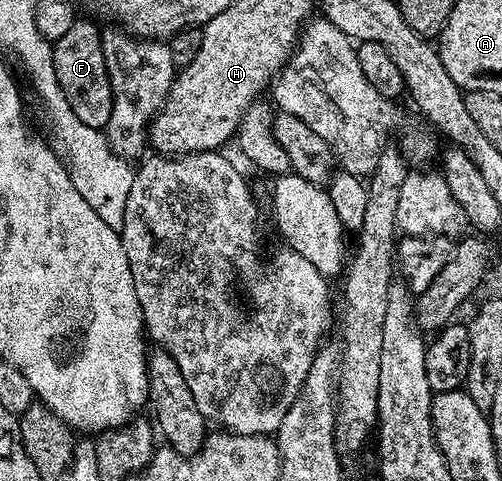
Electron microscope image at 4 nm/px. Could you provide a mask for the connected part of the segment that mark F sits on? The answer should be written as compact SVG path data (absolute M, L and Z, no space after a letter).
M76 19L73 26L62 38L54 41L51 57L53 70L57 72L57 82L77 118L85 122L85 126L106 129L109 114L113 108L113 94L109 86L105 54L103 53L103 38L101 28L89 20Z

